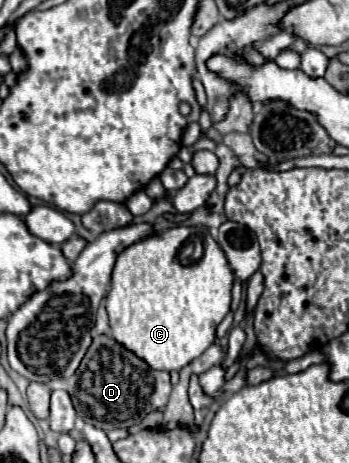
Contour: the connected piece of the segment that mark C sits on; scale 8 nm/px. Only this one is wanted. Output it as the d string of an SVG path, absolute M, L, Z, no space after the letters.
M175 226L165 232L147 236L117 256L111 290L107 294L107 312L113 338L119 338L127 350L133 350L155 370L181 370L199 358L215 340L217 324L227 316L231 306L233 270L225 252L203 226Z

